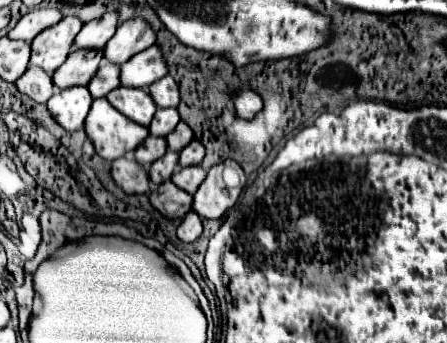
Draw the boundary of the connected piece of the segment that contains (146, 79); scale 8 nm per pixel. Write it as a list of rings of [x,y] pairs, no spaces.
[[[151,46],[121,66],[123,86],[147,90],[153,82],[167,76],[167,62],[159,46]]]

